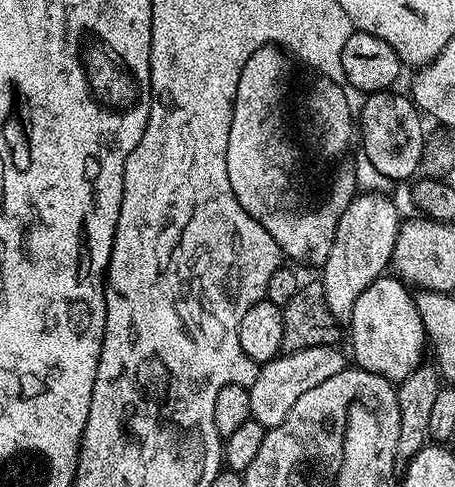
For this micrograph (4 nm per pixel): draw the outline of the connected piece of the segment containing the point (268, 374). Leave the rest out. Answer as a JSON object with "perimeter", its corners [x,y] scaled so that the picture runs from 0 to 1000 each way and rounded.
{"perimeter":[[[708,706],[688,710],[679,719],[615,727],[602,739],[576,749],[565,776],[543,799],[552,860],[574,867],[574,875],[582,883],[600,875],[618,875],[618,867],[626,867],[626,850],[635,850],[635,842],[644,842],[644,825],[653,825],[653,817],[662,817],[662,809],[688,801],[688,793],[705,793],[705,784],[732,776],[732,768],[749,768],[756,756],[765,754],[765,733],[758,723],[758,733],[754,733],[749,717],[752,713],[745,710]]]}

